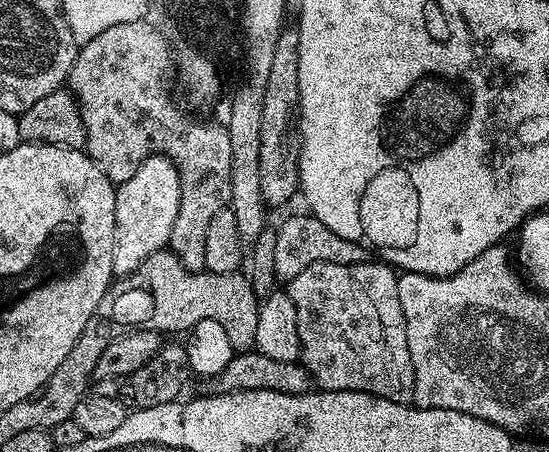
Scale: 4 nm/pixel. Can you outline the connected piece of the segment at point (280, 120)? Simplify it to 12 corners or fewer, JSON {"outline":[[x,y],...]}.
{"outline":[[282,29],[263,97],[259,190],[299,194],[299,32]]}

